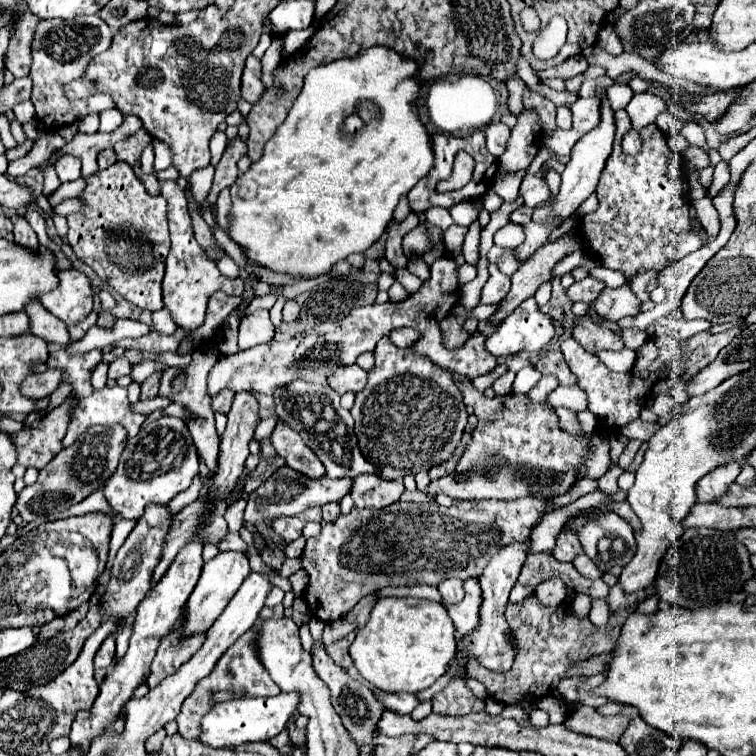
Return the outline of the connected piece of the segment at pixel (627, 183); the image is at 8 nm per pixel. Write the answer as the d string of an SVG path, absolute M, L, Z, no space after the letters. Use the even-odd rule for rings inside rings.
M617 110L615 122L617 134L613 152L595 190L599 196L599 208L581 216L581 234L585 236L587 248L603 266L619 270L627 278L619 288L603 288L591 304L599 316L611 322L641 312L641 300L631 292L631 278L635 274L645 270L661 272L667 264L681 260L703 246L701 238L691 232L689 198L683 190L683 162L679 162L679 156L669 148L665 134L655 124L641 128L643 150L637 156L625 156L621 152L621 140L631 130L631 120L625 110Z

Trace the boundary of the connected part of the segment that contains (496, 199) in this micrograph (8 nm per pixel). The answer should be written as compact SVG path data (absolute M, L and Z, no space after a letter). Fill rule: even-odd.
M489 190L487 194L483 196L483 208L485 208L489 214L493 214L502 203L502 198L492 190Z

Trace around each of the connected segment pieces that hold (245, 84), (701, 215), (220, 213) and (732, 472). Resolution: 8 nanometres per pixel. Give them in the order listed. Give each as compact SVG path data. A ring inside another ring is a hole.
M249 56L245 62L243 78L241 78L241 98L255 104L261 98L263 90L265 90L265 86L261 84L261 62L257 58Z
M709 198L693 200L693 208L697 212L697 218L699 218L701 226L709 234L709 238L715 238L717 232L719 232L719 216L717 216L717 210L713 208L711 200Z
M230 188L223 189L218 197L216 207L217 207L217 224L229 232L229 226L231 226L231 196Z
M731 462L727 466L719 466L717 470L709 472L697 484L697 500L699 502L717 502L717 498L729 490L731 482L735 482L739 472L741 472L741 466L737 462Z

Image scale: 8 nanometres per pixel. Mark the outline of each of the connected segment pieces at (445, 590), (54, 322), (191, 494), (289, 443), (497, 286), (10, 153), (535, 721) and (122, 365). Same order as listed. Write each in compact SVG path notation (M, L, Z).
M447 578L447 580L443 580L443 582L437 586L437 590L439 590L441 596L443 596L443 606L445 606L445 608L455 606L455 604L461 602L461 598L463 598L463 580L459 580L459 578Z
M31 302L27 306L27 314L31 318L31 334L39 334L47 344L67 344L71 340L67 324L49 314L41 302Z
M199 474L195 476L195 480L191 482L191 486L189 486L189 490L183 490L173 502L169 502L169 510L173 512L173 514L177 514L179 510L183 510L185 506L189 506L191 502L195 502L197 498L199 498L199 492L201 492L201 486L203 486L203 482L201 482L201 478Z
M277 422L275 430L271 432L271 444L275 446L277 454L285 458L285 464L309 478L321 478L325 474L325 468L321 460L315 456L315 452L301 442L295 430L289 430L289 424Z
M497 264L489 266L489 280L481 290L481 304L497 304L499 300L505 298L505 294L509 292L509 276L505 276Z
M27 139L22 145L15 147L14 149L7 150L5 152L5 156L7 160L13 161L19 158L22 158L28 154L28 152L32 149L34 142Z
M539 708L533 709L529 716L529 721L533 726L542 728L549 725L549 716Z
M119 356L109 364L109 380L117 380L119 376L127 376L131 370L131 362L125 356Z

